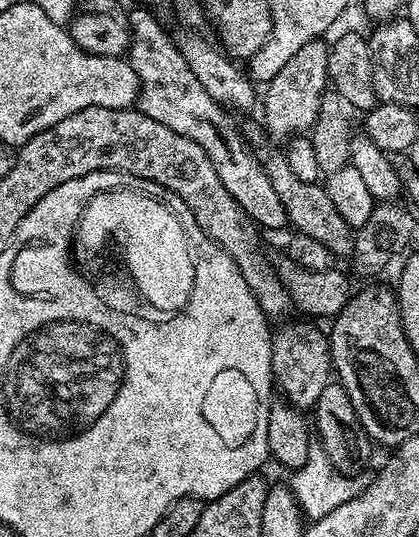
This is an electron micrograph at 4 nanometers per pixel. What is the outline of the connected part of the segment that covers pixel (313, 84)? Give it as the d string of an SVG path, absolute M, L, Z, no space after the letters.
M325 40L305 44L279 72L273 74L273 79L264 87L265 130L275 141L282 142L282 144L288 143L309 132L315 124L321 97L329 86L329 73L327 72L329 47L330 43Z

